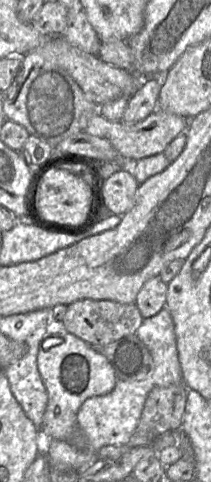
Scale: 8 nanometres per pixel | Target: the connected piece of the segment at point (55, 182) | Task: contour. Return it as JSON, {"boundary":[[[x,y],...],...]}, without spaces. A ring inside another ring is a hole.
{"boundary":[[[52,168],[37,181],[32,208],[43,219],[79,224],[88,214],[90,200],[90,188],[81,178]]]}

